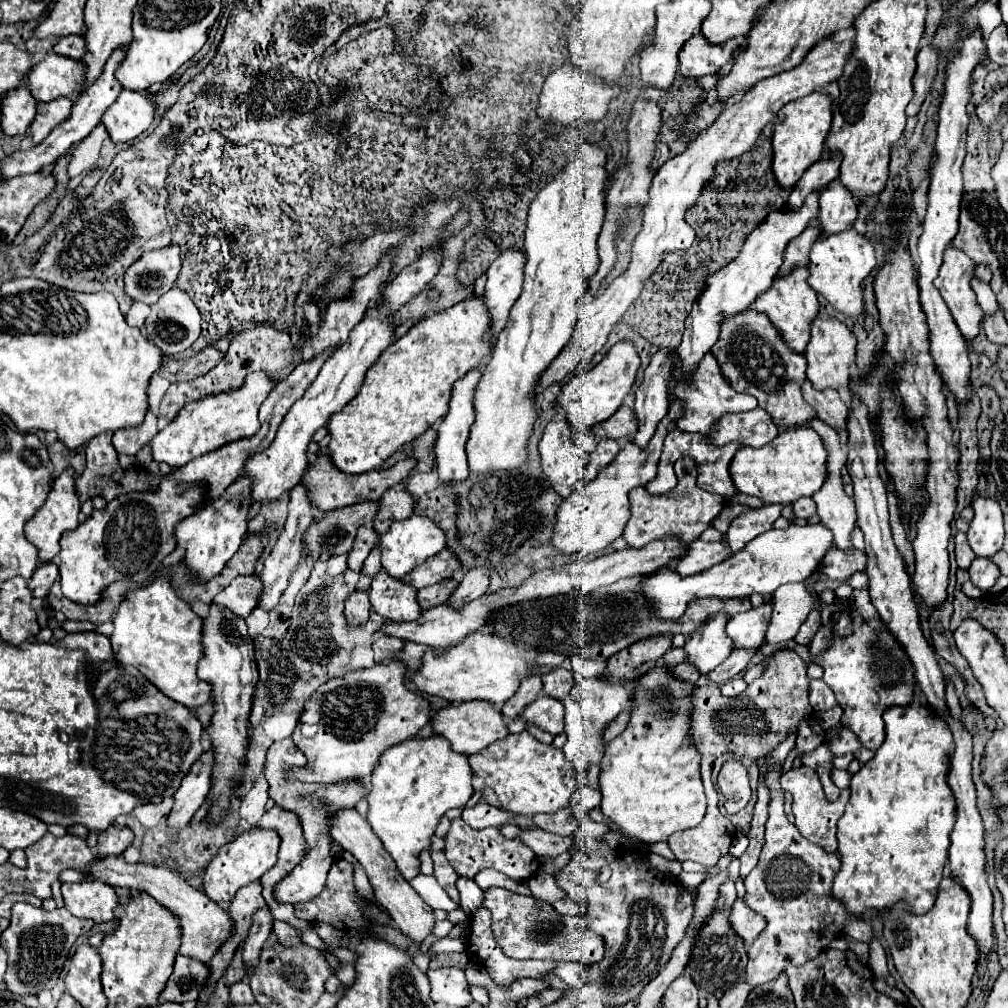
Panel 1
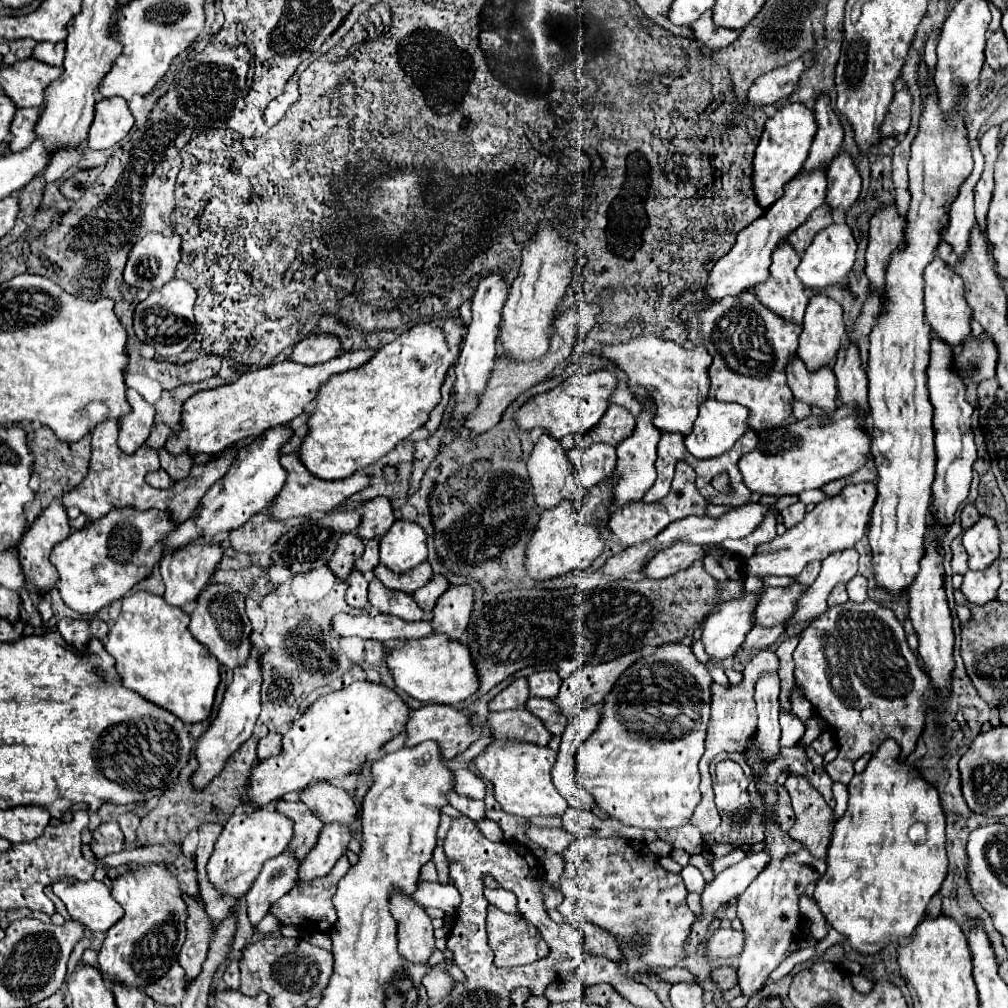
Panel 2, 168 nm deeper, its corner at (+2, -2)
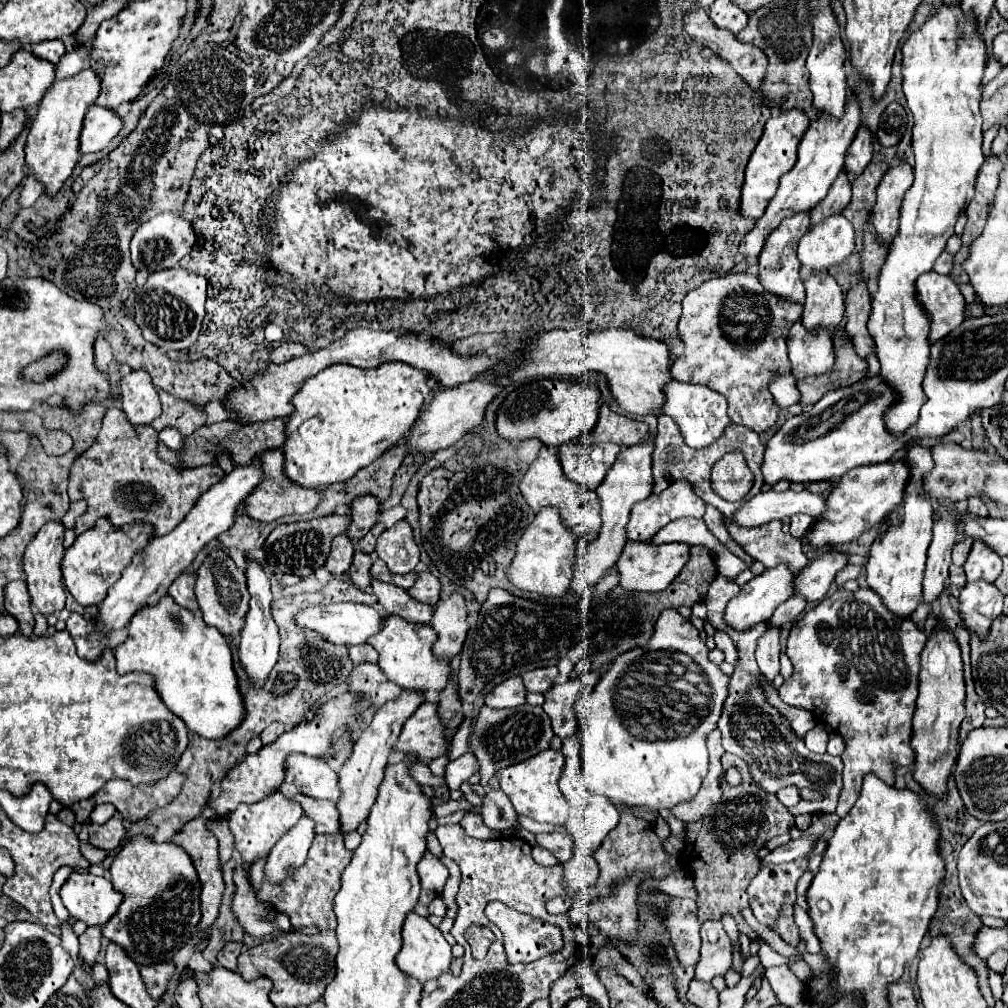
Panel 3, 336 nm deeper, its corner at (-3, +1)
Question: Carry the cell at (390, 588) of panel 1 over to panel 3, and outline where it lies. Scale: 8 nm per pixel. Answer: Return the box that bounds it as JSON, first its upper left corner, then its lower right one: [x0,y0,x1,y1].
[372,580,434,624]

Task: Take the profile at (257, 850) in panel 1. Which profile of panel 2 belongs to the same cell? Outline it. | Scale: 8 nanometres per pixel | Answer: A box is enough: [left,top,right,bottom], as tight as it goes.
[207,811,293,897]

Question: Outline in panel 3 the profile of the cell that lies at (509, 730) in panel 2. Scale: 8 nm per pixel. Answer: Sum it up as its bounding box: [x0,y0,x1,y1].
[470,704,554,786]

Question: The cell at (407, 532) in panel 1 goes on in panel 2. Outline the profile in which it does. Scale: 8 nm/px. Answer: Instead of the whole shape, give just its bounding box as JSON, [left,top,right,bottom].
[379,521,427,573]

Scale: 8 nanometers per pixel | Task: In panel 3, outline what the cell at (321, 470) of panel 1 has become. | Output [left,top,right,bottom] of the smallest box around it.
[242,450,320,522]

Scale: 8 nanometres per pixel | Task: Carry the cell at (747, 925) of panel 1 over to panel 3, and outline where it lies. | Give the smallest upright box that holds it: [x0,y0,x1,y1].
[696,920,732,982]

